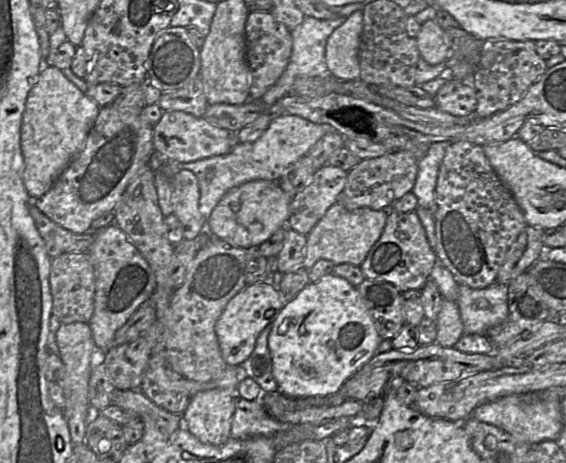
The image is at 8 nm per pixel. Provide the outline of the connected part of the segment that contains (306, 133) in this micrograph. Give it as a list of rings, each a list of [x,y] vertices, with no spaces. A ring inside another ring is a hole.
[[[283,114],[273,118],[267,130],[255,142],[237,142],[226,155],[214,156],[190,163],[179,163],[176,167],[172,168],[171,178],[181,170],[189,170],[197,177],[200,189],[199,211],[208,220],[214,208],[231,189],[254,180],[277,182],[289,166],[305,156],[322,137],[332,131],[333,128],[328,124],[315,124],[299,116]],[[209,169],[213,170],[214,174],[211,180],[206,178]]]

